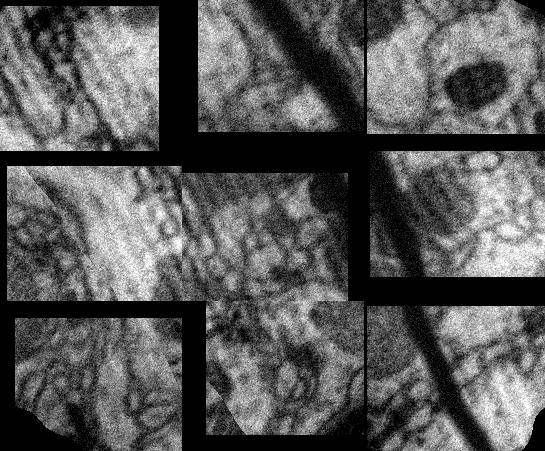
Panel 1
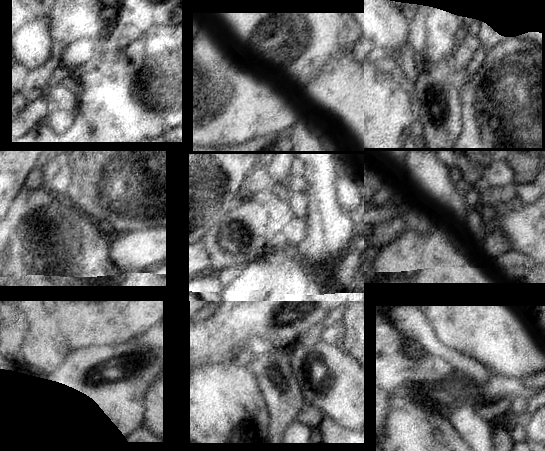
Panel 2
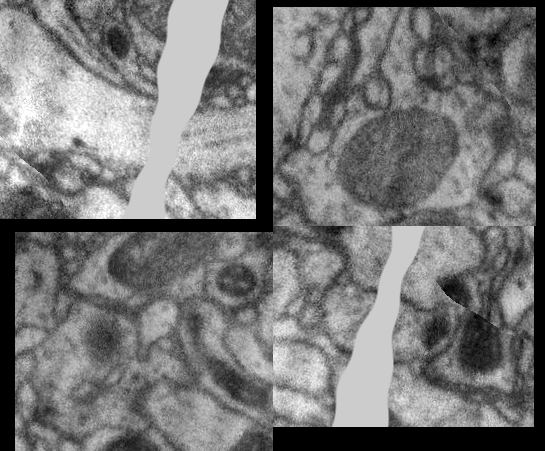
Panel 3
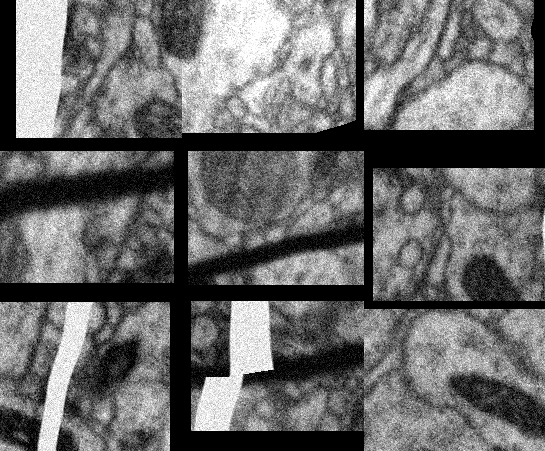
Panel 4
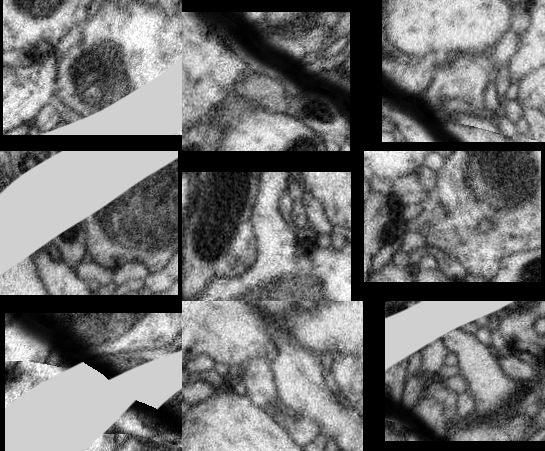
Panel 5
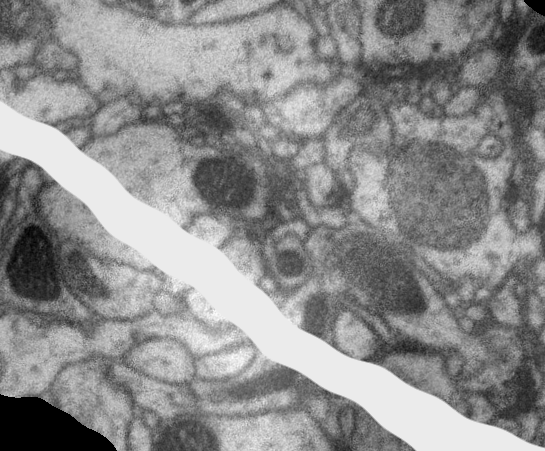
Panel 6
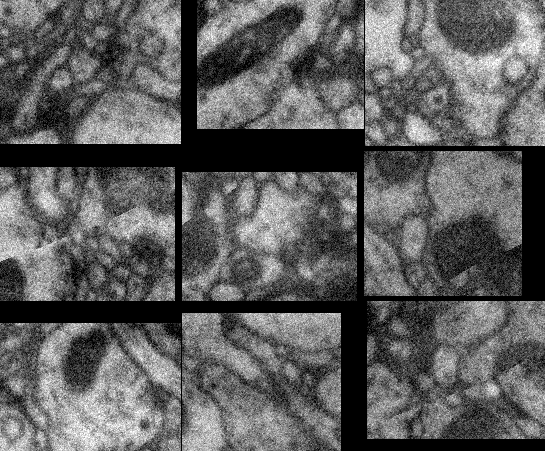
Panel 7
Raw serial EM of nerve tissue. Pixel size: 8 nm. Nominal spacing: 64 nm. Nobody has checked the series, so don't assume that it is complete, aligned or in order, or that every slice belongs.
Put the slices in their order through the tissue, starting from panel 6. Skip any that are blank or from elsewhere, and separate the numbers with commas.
6, 3, 1, 5, 2, 4, 7

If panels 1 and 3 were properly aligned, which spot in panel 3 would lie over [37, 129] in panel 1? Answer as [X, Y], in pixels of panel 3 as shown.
[202, 166]

